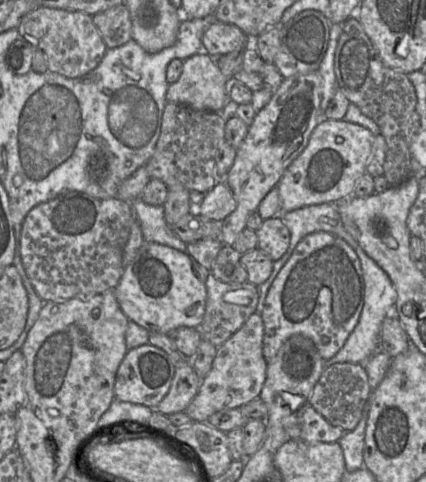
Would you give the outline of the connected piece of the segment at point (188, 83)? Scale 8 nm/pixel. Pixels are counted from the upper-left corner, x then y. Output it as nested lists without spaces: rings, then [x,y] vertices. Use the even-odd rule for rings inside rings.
[[[203,50],[183,61],[183,70],[179,79],[168,86],[168,102],[183,104],[195,110],[221,112],[231,100],[229,98],[229,80],[221,73],[215,58]]]

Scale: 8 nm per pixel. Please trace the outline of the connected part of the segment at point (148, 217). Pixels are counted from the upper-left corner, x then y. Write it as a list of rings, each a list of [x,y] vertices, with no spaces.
[[[140,197],[131,202],[145,242],[155,242],[177,249],[187,254],[187,243],[183,242],[165,220],[163,206],[146,204]]]

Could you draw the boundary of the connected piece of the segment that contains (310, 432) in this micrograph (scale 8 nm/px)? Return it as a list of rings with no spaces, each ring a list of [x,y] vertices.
[[[310,404],[300,417],[300,425],[300,440],[307,443],[338,442],[345,433],[342,428],[329,423]]]

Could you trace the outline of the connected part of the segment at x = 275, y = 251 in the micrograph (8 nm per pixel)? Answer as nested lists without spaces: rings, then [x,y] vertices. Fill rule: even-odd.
[[[280,214],[265,219],[256,234],[258,237],[257,247],[273,261],[280,259],[289,248],[291,234]]]

